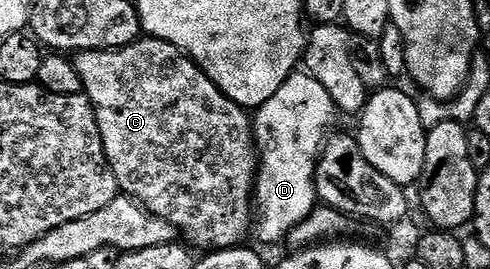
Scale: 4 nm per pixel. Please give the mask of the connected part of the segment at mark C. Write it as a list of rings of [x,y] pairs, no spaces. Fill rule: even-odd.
[[[142,36],[139,37],[137,42],[122,46],[118,50],[83,50],[73,55],[72,61],[82,81],[82,89],[94,109],[96,124],[100,128],[100,140],[104,144],[104,156],[112,168],[112,176],[116,176],[119,191],[125,197],[134,199],[149,214],[154,214],[160,220],[170,224],[181,237],[183,234],[187,238],[185,241],[191,247],[199,246],[202,252],[241,247],[245,243],[242,241],[245,240],[246,233],[249,235],[252,230],[254,183],[258,176],[258,159],[260,157],[258,148],[254,144],[254,128],[251,115],[230,100],[189,55],[182,53],[162,39]]]

